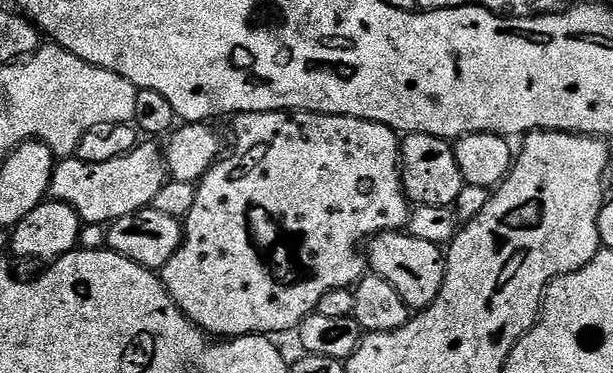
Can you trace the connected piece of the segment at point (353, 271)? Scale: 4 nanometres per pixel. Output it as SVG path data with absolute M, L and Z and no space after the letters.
M272 110L271 112L263 112L262 114L238 114L232 119L233 130L237 134L241 134L237 138L237 151L234 154L226 153L214 166L205 173L205 177L201 179L197 186L197 195L195 196L195 204L191 208L191 212L183 220L185 227L185 238L181 242L181 247L175 252L175 256L171 256L171 260L167 260L167 264L159 272L159 277L165 284L166 290L173 298L175 305L188 316L200 330L204 330L210 336L216 336L221 340L232 340L234 338L242 338L244 334L264 334L266 336L278 336L277 334L285 334L288 330L296 331L301 325L301 321L311 313L314 313L320 307L321 301L329 292L336 290L347 290L356 287L357 283L367 274L367 258L363 253L363 243L372 238L374 234L382 234L388 230L404 231L409 225L411 217L411 203L408 195L405 194L405 184L401 179L401 143L398 131L384 126L378 122L371 120L363 120L362 118L352 118L351 116L343 116L342 114L312 114L309 110Z

